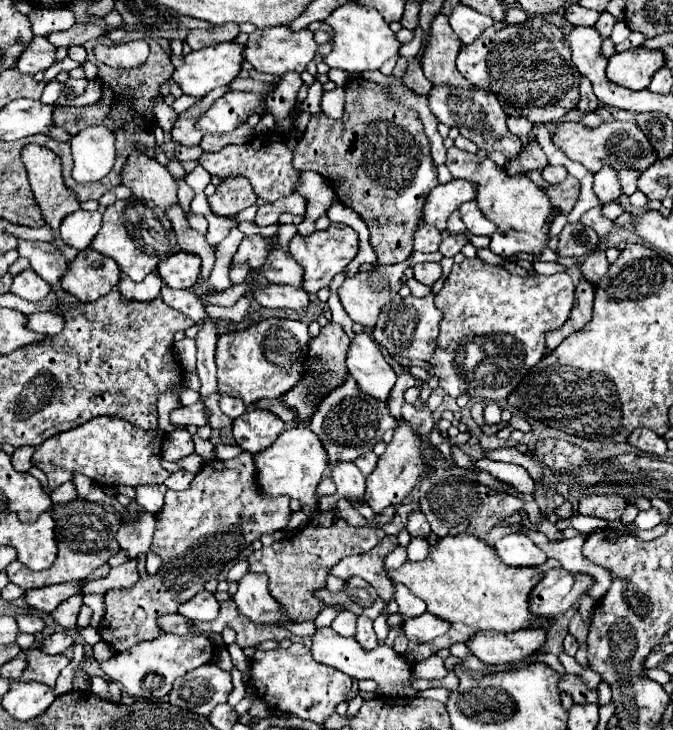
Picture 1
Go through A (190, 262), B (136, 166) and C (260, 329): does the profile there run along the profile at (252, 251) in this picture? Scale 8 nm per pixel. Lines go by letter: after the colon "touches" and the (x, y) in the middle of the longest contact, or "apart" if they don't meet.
A: apart
B: apart
C: apart

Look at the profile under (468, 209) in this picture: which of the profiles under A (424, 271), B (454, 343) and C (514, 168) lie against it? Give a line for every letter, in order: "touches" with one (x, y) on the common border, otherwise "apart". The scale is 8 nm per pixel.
A: apart
B: apart
C: apart

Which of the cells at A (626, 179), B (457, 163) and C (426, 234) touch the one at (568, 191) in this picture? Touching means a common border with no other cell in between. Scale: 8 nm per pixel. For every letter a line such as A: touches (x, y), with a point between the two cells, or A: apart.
A: apart
B: touches (551, 201)
C: apart

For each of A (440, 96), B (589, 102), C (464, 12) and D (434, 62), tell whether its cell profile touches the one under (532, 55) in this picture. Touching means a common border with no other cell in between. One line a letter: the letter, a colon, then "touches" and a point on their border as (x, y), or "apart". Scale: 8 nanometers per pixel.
A: touches (496, 98)
B: touches (578, 90)
C: touches (478, 35)
D: touches (459, 71)

